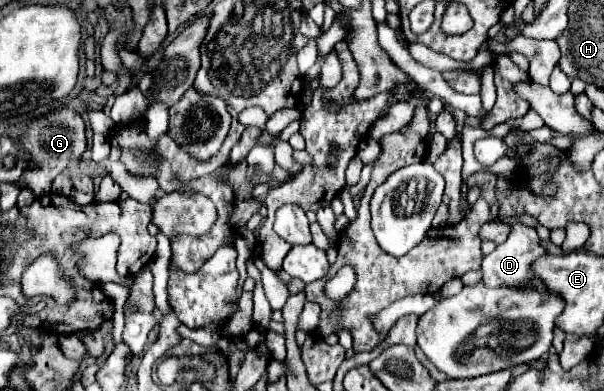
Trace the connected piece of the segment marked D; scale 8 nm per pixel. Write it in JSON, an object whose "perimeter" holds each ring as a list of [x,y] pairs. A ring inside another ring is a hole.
{"perimeter":[[[519,222],[511,224],[511,234],[509,238],[499,244],[491,254],[487,254],[483,258],[483,284],[491,286],[491,288],[499,288],[499,286],[507,286],[507,288],[525,288],[525,286],[531,286],[535,288],[537,292],[545,294],[547,286],[545,282],[531,270],[533,262],[541,256],[547,256],[547,250],[543,248],[535,228],[529,228],[529,226],[523,226]]]}

